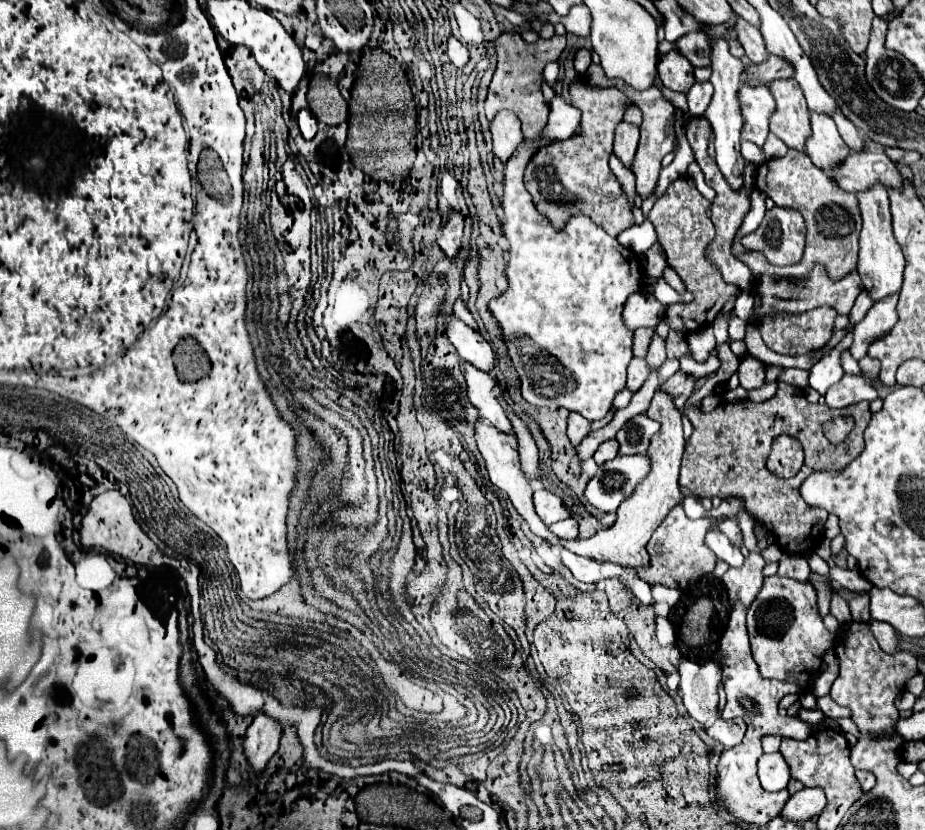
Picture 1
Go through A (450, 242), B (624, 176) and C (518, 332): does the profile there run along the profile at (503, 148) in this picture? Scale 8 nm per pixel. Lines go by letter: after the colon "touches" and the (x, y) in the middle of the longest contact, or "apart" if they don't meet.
A: apart
B: apart
C: touches (514, 149)

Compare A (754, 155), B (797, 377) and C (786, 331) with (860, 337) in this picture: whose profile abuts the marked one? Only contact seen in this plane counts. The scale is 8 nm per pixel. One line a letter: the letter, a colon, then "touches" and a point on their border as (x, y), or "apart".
A: apart
B: apart
C: apart

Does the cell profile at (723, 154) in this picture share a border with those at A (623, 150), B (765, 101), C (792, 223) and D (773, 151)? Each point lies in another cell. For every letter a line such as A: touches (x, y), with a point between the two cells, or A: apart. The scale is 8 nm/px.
A: apart
B: touches (740, 112)
C: apart
D: apart

